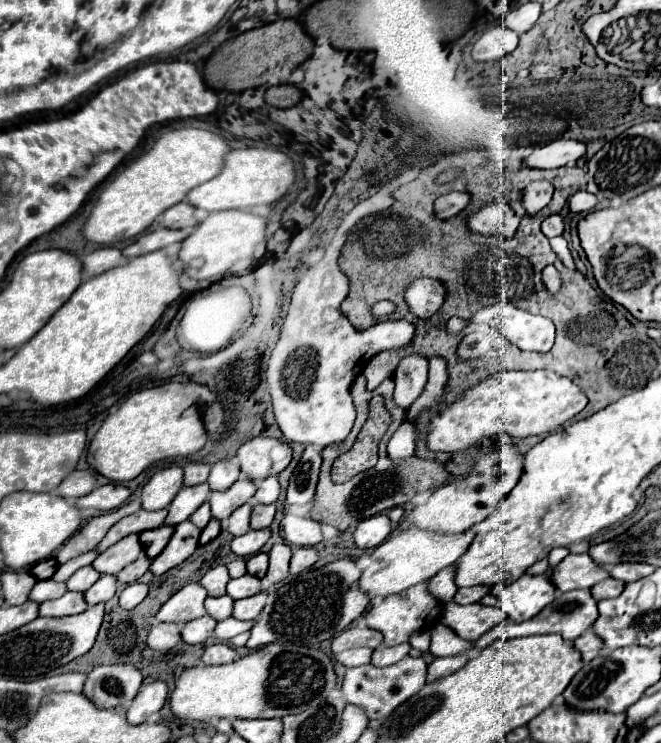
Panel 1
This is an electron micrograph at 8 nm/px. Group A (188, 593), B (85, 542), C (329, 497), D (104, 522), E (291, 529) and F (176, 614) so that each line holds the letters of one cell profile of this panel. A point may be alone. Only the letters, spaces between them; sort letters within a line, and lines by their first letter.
A F
B D
C
E

